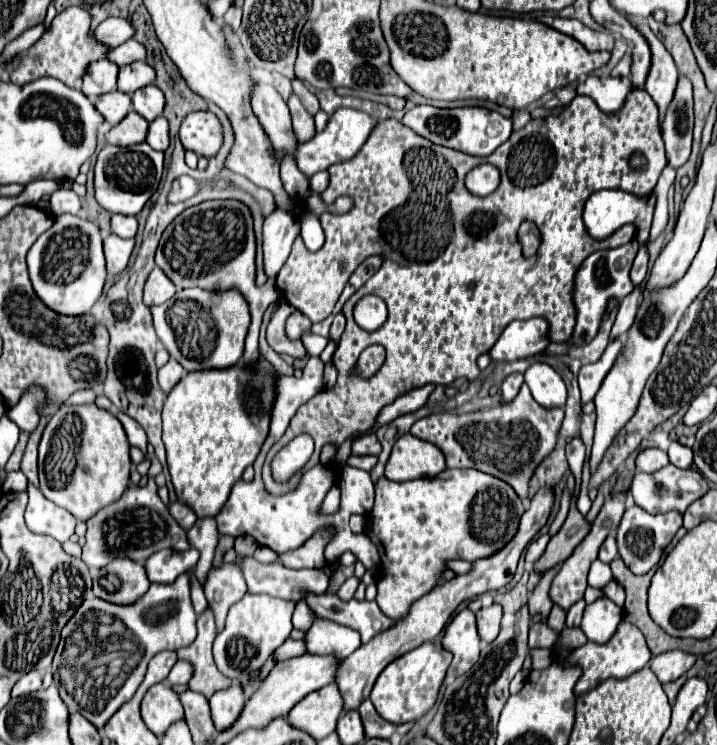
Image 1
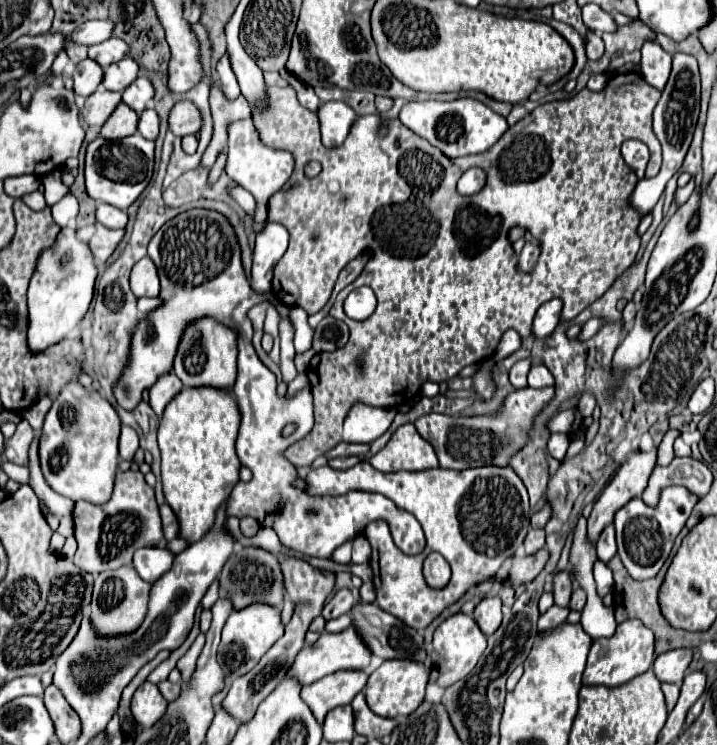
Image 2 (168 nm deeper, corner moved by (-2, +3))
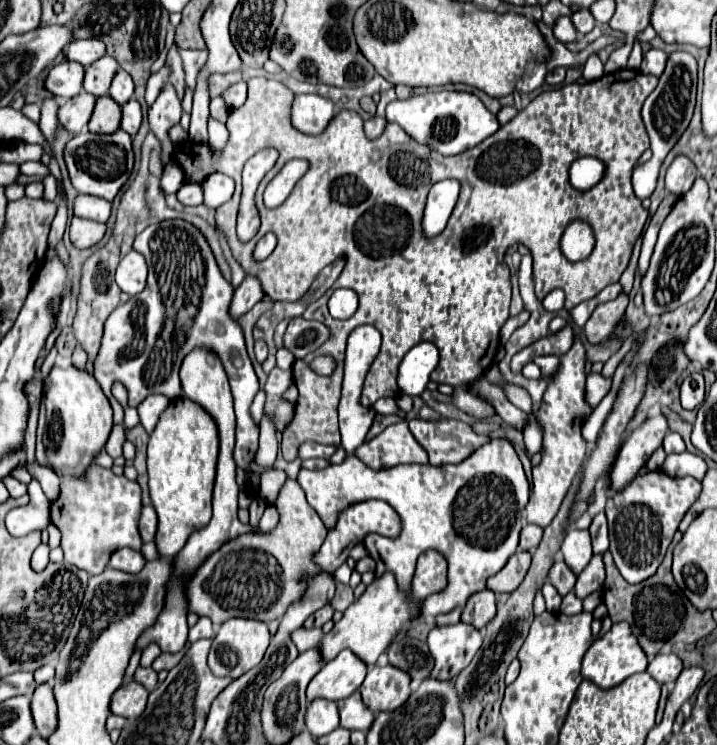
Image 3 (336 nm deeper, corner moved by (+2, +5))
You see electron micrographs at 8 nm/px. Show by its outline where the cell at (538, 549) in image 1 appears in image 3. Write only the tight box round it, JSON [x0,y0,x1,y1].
[519,525,543,551]

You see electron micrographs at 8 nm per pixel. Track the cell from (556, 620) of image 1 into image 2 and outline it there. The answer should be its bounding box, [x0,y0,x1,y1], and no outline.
[553,571,573,607]

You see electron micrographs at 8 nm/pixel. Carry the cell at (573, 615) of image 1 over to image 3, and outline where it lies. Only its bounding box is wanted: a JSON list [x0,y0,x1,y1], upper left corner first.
[573,555,605,599]

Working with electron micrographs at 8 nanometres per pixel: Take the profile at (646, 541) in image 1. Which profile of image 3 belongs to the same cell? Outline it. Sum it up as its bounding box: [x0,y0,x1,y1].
[605,471,701,583]

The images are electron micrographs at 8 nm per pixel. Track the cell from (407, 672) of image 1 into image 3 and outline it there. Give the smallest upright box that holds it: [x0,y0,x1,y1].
[359,665,411,713]

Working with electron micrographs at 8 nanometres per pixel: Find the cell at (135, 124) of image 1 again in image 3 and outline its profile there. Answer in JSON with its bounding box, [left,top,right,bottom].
[89,97,121,133]

